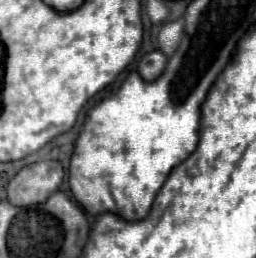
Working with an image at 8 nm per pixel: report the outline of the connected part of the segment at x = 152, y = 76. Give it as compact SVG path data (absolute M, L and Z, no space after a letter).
M153 50L149 54L145 54L141 60L139 60L139 66L137 66L137 72L145 78L145 80L157 80L163 70L165 70L165 64L167 64L167 56L159 50Z

